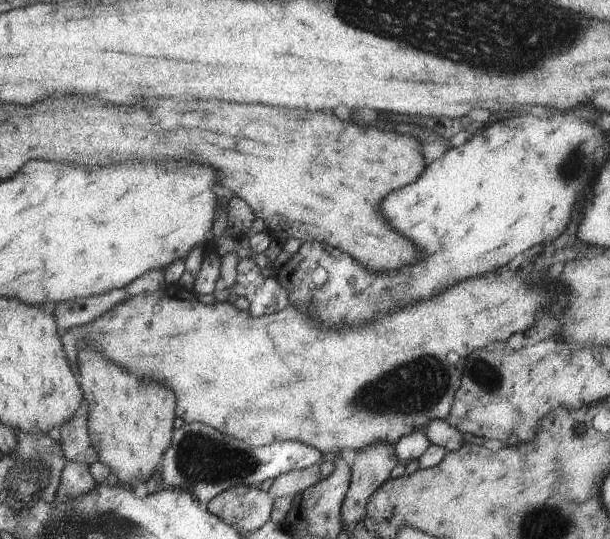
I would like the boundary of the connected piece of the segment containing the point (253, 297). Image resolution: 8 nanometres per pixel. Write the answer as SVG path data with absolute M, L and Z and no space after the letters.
M240 259L236 265L236 281L232 297L246 297L248 311L254 317L282 311L288 303L288 289L276 277L262 277L260 269L250 259Z

